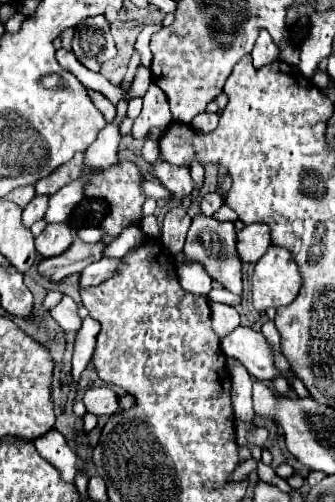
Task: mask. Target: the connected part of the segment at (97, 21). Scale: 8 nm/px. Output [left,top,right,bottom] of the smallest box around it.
[73,16,117,72]

